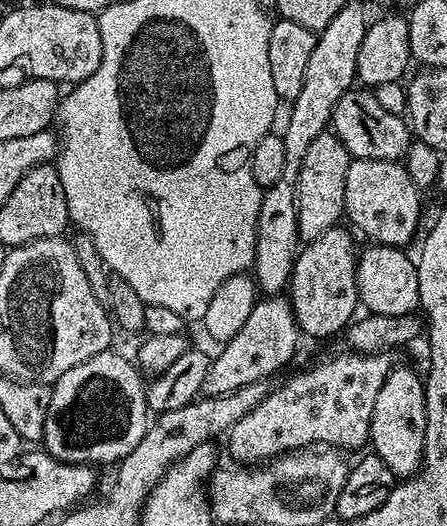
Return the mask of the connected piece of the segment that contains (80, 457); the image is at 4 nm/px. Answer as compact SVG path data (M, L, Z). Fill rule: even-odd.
M107 350L88 358L88 362L80 362L80 366L72 366L50 389L50 405L44 422L44 434L41 447L52 458L65 464L98 464L117 465L125 456L132 454L144 438L148 427L148 409L146 406L146 384L144 376L136 367L133 359L125 360L115 350Z

